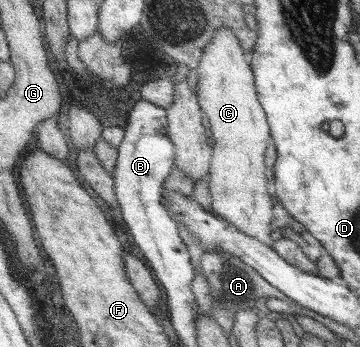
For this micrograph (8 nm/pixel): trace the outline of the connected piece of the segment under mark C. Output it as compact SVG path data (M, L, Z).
M220 27L218 32L212 36L208 46L204 48L204 54L202 54L198 70L196 70L198 73L198 104L207 122L209 133L215 140L208 172L211 207L214 213L227 220L246 236L251 236L266 246L272 247L275 240L272 239L273 230L270 222L274 218L272 207L275 199L271 194L268 178L266 178L268 168L264 164L264 151L268 148L271 134L264 110L258 102L249 52L242 50L238 38L230 30L231 28L228 27Z

